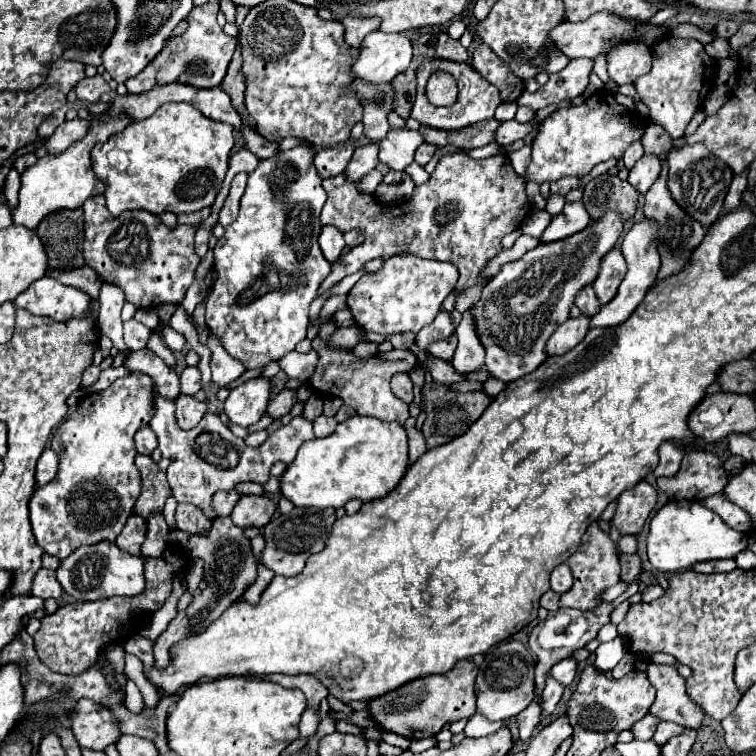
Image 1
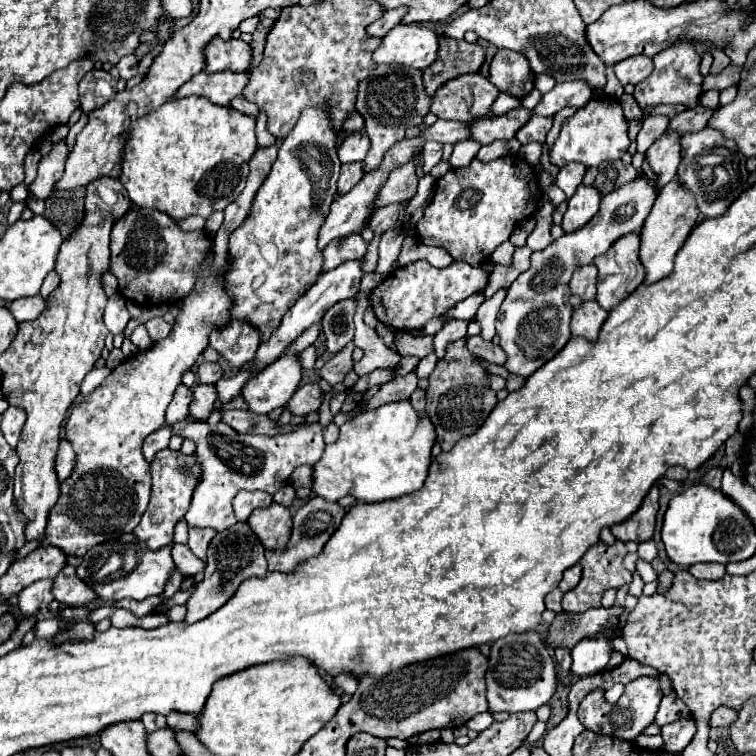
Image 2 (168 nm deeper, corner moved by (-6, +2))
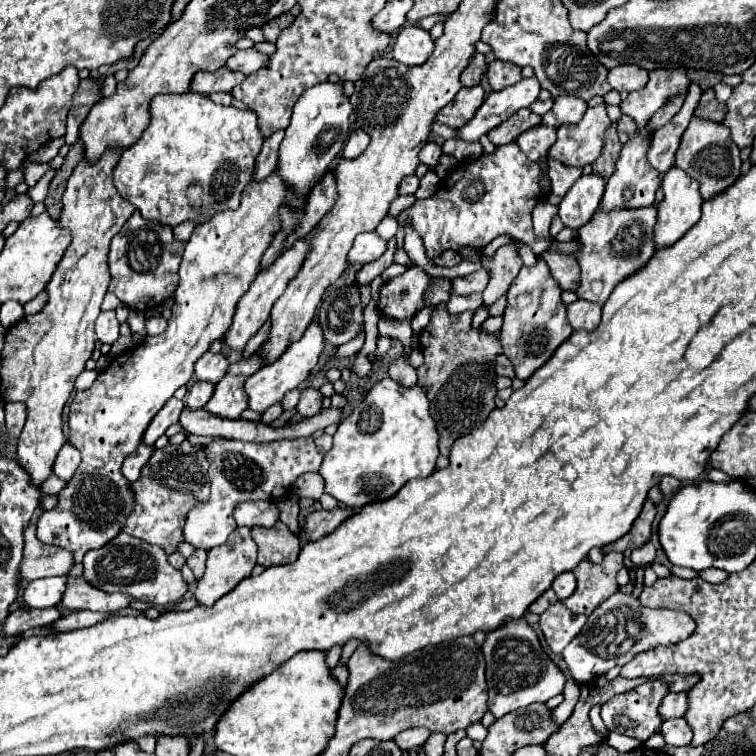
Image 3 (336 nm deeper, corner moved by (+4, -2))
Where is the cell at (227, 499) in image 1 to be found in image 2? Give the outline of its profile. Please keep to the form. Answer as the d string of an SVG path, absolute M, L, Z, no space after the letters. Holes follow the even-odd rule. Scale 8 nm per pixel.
M240 492L234 498L234 512L240 522L246 522L252 510L256 508L268 508L272 504L272 494L268 492Z

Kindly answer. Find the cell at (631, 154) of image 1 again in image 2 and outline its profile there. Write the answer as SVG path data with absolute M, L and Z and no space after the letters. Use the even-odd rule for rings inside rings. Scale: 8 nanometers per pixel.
M658 114L656 116L646 116L644 124L642 124L642 130L638 132L638 138L636 138L638 152L644 154L648 150L648 146L652 146L652 142L668 130L668 122L670 122L670 118L666 118L666 116L658 116Z

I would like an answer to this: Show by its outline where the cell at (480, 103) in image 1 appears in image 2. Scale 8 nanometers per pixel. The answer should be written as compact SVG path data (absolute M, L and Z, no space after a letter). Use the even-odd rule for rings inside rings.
M482 74L446 82L432 102L432 114L444 120L468 120L486 116L500 90Z

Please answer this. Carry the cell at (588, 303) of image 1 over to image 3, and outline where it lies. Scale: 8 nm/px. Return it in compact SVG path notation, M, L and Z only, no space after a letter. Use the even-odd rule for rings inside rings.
M546 252L544 260L550 266L550 272L554 276L554 280L560 284L562 290L570 290L576 292L578 290L578 278L580 278L580 270L578 270L578 262L576 258L570 256L562 256L558 252Z

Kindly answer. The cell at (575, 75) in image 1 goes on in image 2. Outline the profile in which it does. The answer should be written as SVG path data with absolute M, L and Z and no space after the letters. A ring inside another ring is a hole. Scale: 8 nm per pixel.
M558 82L552 92L544 94L540 104L534 108L538 116L554 116L558 110L570 108L584 108L592 98L592 88L586 82Z

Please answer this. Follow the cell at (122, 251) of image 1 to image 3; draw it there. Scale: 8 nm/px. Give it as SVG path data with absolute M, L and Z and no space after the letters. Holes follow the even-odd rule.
M134 210L130 220L122 226L122 230L112 238L108 252L110 266L110 286L108 290L118 296L122 304L132 310L144 312L148 308L164 304L178 286L178 264L182 258L186 242L180 242L172 236L170 226L162 226L160 222L150 222Z

